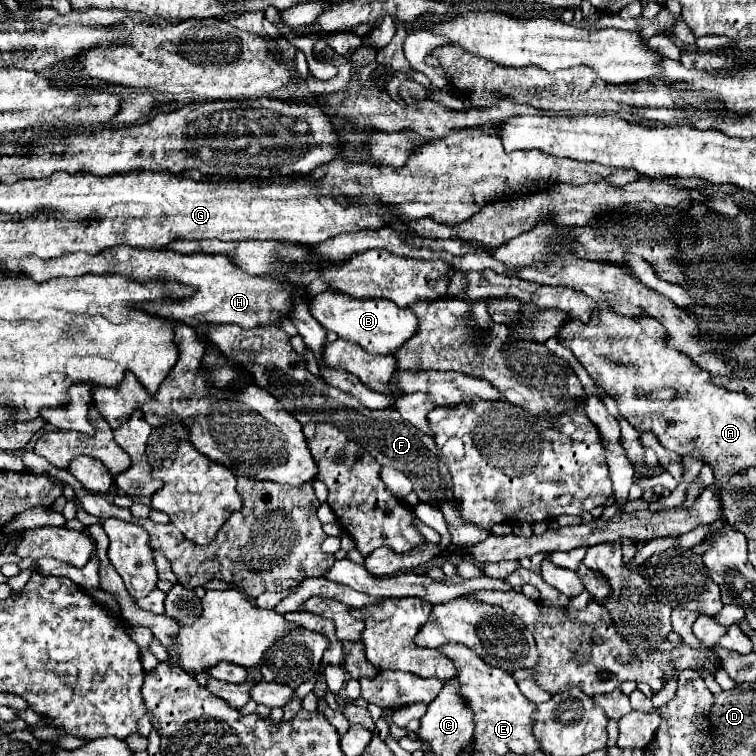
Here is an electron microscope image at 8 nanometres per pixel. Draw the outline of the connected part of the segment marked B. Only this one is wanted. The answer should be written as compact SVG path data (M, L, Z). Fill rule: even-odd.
M325 291L309 299L309 311L327 331L337 333L339 339L353 341L361 345L365 351L379 355L393 353L399 345L403 345L409 337L413 337L417 329L417 319L411 311L401 309L395 303L383 299L361 301L361 299L351 299L343 293Z

